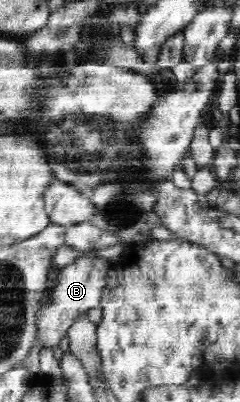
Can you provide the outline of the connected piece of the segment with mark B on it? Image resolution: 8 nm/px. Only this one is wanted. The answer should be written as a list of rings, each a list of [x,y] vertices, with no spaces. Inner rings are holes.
[[[86,253],[57,273],[56,286],[51,292],[51,299],[42,308],[37,318],[37,340],[41,349],[54,349],[62,338],[67,336],[70,326],[80,316],[89,309],[99,307],[109,268],[107,259],[100,258],[93,253]]]

